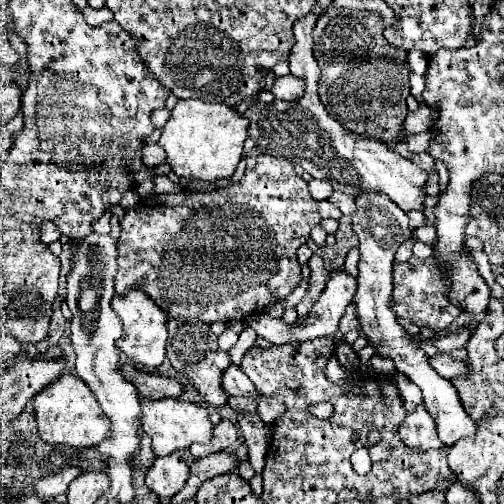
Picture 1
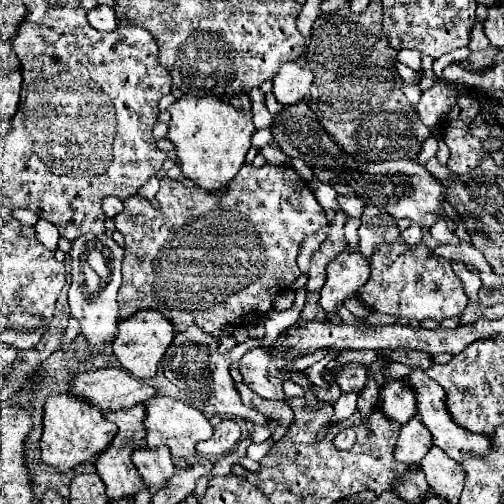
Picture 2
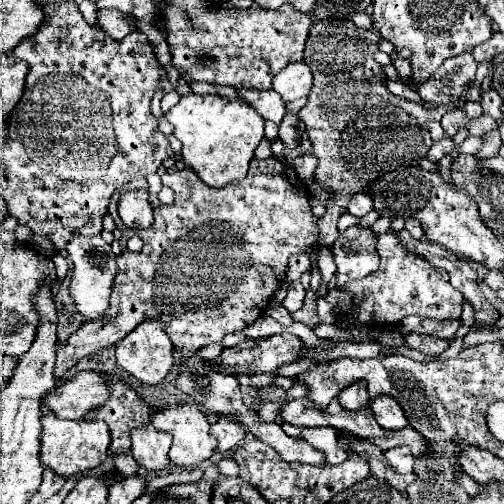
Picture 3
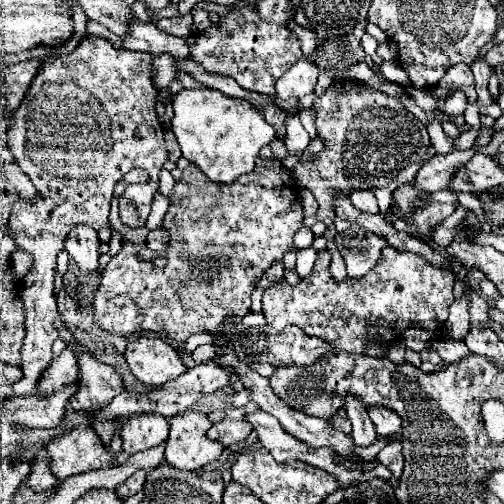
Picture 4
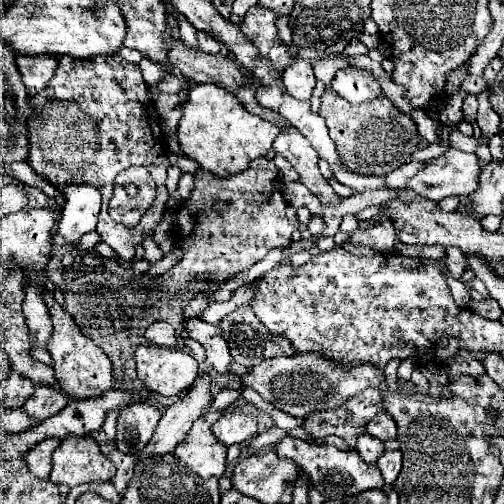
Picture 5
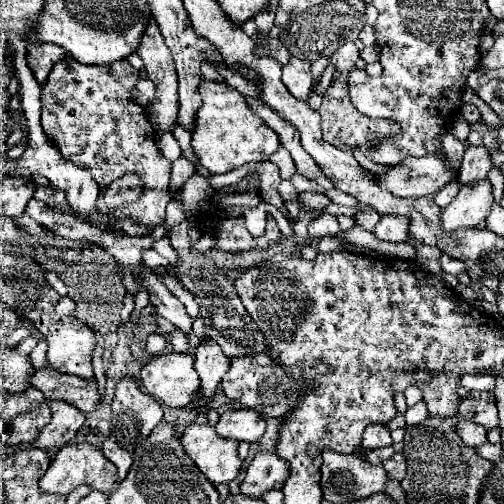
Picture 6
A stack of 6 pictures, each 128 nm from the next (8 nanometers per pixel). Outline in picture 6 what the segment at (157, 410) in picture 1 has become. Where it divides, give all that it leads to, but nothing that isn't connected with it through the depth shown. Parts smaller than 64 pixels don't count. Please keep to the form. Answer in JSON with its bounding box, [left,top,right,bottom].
[180,424,242,484]

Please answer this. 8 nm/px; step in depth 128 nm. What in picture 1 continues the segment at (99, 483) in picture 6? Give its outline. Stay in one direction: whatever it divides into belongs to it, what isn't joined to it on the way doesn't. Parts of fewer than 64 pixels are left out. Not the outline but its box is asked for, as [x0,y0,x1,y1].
[34,374,110,448]

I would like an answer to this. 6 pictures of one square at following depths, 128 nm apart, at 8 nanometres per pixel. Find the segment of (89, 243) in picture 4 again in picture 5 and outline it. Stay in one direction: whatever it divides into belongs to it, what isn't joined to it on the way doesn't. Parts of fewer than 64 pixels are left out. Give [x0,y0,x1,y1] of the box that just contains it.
[56,184,100,248]

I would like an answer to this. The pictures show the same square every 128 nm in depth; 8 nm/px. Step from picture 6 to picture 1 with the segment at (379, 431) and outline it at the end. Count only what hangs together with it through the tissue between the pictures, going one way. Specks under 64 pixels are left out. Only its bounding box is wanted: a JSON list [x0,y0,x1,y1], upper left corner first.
[394,374,422,412]

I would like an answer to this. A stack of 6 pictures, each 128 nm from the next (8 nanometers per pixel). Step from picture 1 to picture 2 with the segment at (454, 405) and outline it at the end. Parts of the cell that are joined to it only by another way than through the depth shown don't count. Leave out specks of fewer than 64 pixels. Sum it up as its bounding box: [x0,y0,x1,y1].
[358,206,490,460]

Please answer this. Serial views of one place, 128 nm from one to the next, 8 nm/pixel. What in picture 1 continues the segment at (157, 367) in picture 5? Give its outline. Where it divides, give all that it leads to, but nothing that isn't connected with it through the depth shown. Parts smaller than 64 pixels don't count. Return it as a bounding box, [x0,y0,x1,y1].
[112,288,166,366]

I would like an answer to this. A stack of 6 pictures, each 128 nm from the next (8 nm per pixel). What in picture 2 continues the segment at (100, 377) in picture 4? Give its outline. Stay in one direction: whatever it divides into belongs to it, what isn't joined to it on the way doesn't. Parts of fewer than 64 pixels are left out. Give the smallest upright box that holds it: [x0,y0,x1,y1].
[96,404,144,500]

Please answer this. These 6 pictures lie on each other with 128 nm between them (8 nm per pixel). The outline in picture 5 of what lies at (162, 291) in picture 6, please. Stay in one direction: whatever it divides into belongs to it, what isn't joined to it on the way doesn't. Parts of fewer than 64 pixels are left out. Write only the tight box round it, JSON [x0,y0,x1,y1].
[186,318,234,374]

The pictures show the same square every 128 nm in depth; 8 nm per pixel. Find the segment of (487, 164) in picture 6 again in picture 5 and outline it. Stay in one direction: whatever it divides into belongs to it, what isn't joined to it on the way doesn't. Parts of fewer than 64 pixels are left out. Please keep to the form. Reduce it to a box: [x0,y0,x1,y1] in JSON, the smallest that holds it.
[476,88,500,136]

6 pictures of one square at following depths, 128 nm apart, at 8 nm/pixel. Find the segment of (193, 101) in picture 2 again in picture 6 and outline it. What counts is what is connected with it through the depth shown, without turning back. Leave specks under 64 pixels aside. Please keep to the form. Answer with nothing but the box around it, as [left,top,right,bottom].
[192,82,280,174]

